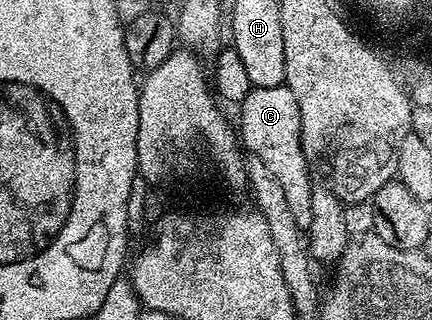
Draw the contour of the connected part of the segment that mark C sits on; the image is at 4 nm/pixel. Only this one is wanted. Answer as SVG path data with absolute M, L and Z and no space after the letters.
M285 85L281 87L252 87L249 97L238 108L239 123L237 131L241 143L250 154L261 157L269 173L277 177L289 209L293 212L293 221L301 229L306 229L313 221L313 180L307 168L309 156L303 151L301 141L301 109L297 109L297 97Z

